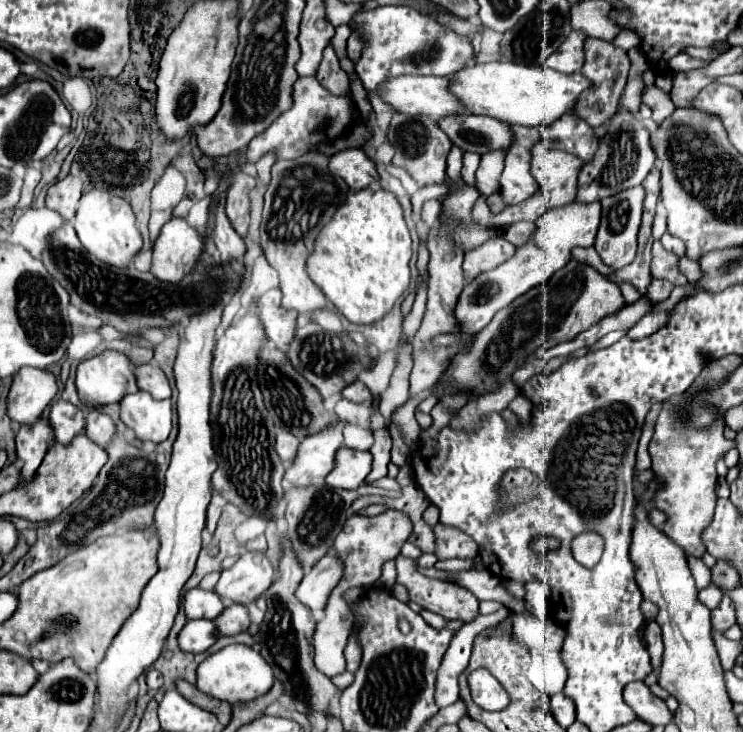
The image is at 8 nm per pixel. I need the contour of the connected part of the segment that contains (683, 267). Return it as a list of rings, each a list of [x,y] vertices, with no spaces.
[[[682,257],[678,267],[680,267],[680,273],[684,273],[688,281],[694,281],[694,279],[698,279],[698,277],[700,277],[700,273],[698,273],[698,271],[700,271],[700,267],[698,267],[698,263],[696,263],[696,261],[690,261],[688,257]]]

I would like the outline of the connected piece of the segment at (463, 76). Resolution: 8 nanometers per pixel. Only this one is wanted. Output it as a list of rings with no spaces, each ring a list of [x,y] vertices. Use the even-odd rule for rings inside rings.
[[[482,63],[454,73],[454,93],[476,115],[488,115],[508,125],[542,127],[572,113],[582,91],[592,89],[590,79],[582,73],[558,73],[550,67],[518,65],[518,63]]]

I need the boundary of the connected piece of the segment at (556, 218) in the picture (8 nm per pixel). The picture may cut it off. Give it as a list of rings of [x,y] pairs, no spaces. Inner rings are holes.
[[[574,201],[570,205],[550,209],[544,217],[540,217],[538,233],[530,243],[520,247],[514,257],[510,257],[496,269],[480,273],[472,283],[464,285],[460,299],[456,303],[456,321],[458,321],[460,333],[476,335],[492,321],[492,317],[500,309],[510,305],[516,297],[524,295],[528,289],[548,281],[554,275],[554,271],[562,269],[570,261],[570,249],[592,247],[596,241],[600,211],[602,211],[600,203]]]

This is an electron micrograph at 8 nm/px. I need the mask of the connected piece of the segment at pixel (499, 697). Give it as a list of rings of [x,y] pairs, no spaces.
[[[478,669],[474,673],[474,683],[470,683],[470,689],[472,689],[472,699],[488,711],[502,711],[508,707],[506,689],[488,669]]]

